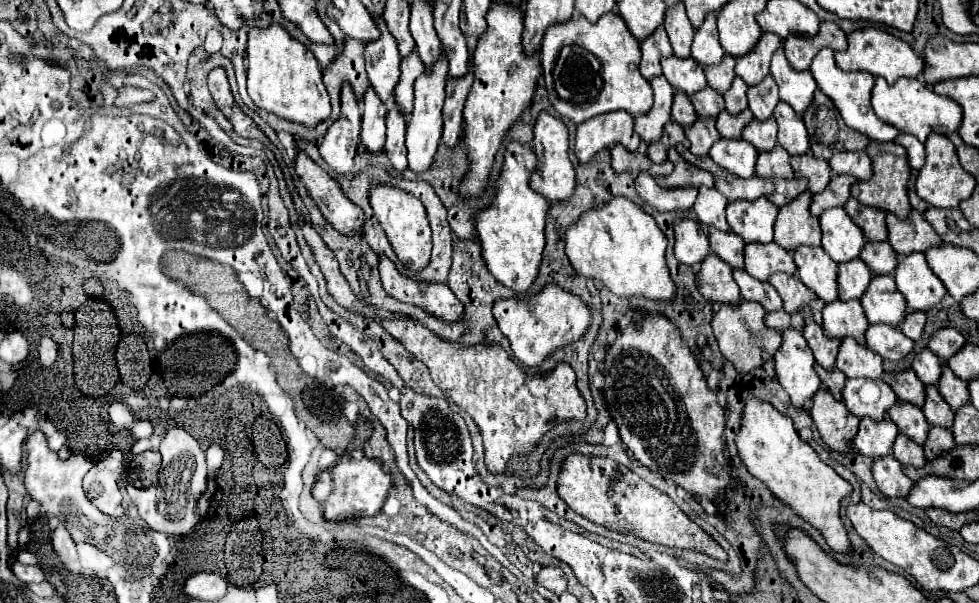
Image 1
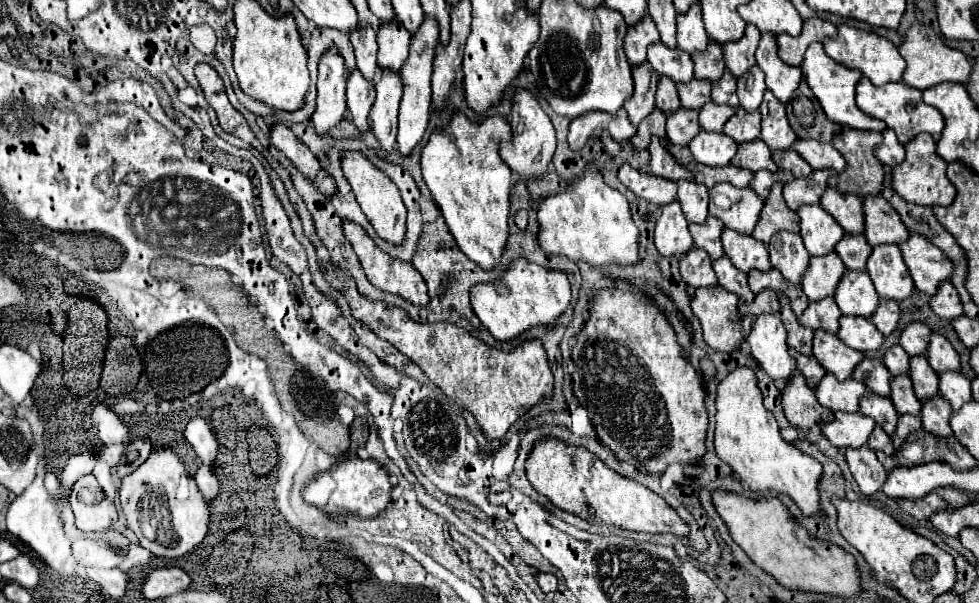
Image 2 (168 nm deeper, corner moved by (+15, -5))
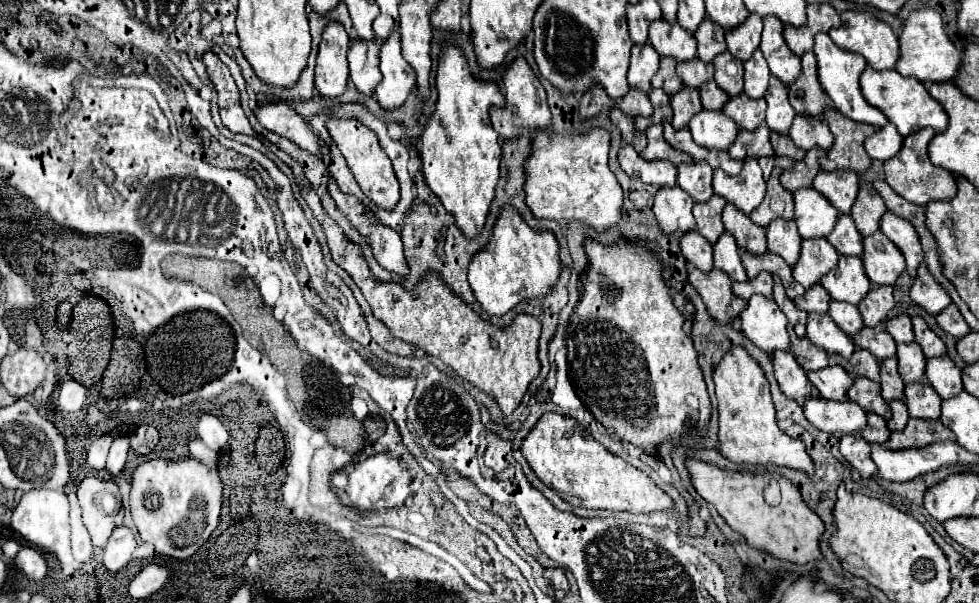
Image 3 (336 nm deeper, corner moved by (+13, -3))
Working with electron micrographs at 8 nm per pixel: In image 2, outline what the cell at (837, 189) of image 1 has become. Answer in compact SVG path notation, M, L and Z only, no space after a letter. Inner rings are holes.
M821 169L821 171L813 171L809 179L795 179L783 185L787 207L791 211L797 211L803 205L817 205L827 189L827 179L833 175L837 175L833 169Z

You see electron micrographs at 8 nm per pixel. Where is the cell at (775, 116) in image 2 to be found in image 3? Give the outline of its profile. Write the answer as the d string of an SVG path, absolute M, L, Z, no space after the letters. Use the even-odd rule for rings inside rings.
M771 75L769 79L769 89L765 93L765 101L767 101L767 127L777 131L777 133L789 133L789 127L793 123L795 111L791 109L791 103L787 99L787 87Z

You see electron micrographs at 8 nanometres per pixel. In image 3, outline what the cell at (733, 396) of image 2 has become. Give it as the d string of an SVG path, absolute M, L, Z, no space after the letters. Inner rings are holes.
M733 347L723 355L713 371L715 393L719 401L719 451L733 463L775 463L791 469L813 473L813 461L799 439L787 437L775 419L775 405L771 401L769 381L759 363L743 349Z

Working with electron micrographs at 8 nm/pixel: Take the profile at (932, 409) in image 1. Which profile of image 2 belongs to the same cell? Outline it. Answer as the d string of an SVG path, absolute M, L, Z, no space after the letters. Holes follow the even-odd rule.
M897 375L893 377L893 395L891 401L895 405L895 409L899 411L899 415L915 415L921 417L921 403L915 395L913 383L907 375Z

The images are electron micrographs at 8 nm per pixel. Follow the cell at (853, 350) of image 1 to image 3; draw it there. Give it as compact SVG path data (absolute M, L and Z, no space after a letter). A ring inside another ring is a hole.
M809 313L807 339L823 347L829 355L837 353L847 359L855 351L853 341L835 325L835 321L831 321L829 313Z

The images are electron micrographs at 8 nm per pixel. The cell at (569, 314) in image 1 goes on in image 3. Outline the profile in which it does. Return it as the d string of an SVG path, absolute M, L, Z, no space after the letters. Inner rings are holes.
M501 205L489 243L471 257L469 285L481 307L499 317L523 299L547 295L559 279L559 247L553 231L531 229L513 205Z

